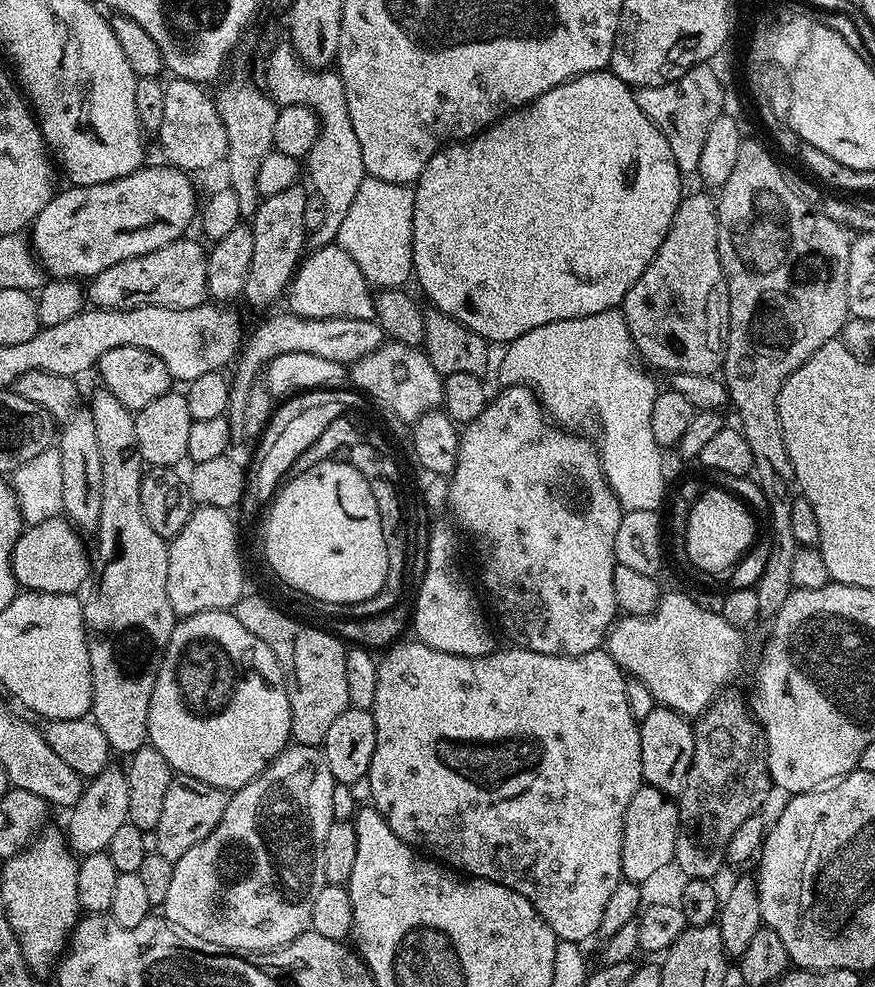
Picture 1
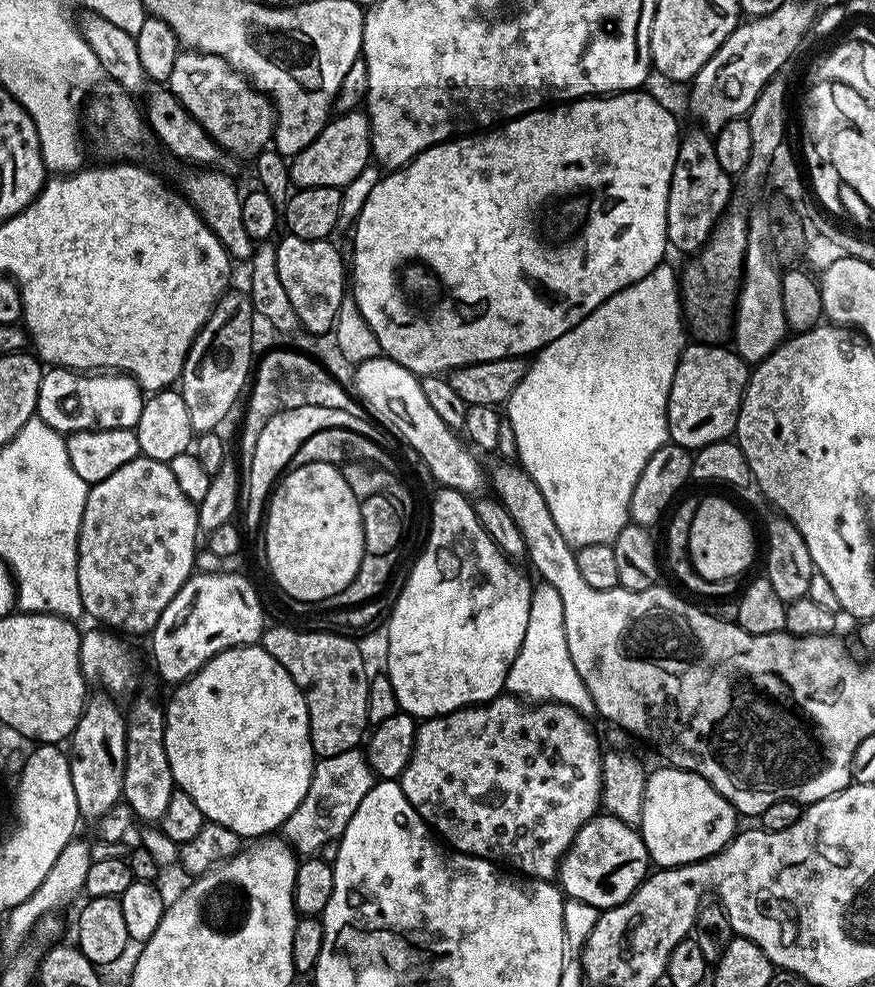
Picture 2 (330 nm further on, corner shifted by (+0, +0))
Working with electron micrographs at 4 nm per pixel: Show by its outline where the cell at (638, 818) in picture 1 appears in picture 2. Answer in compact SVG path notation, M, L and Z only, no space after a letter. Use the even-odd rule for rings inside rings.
M597 814L580 827L574 842L561 858L558 884L567 899L590 902L590 906L603 910L626 902L626 898L630 898L630 894L634 894L634 890L638 890L638 886L644 877L649 875L649 872L648 851L642 842L639 831L633 825L622 822L618 818L607 814Z

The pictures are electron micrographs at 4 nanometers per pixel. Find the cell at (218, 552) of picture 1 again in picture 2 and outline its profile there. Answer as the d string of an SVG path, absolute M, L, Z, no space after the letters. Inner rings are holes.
M231 570L214 574L196 572L185 582L182 590L174 594L170 606L162 610L162 618L158 618L158 622L152 627L150 639L152 639L152 660L156 663L156 672L169 686L183 684L222 650L257 643L263 637L265 627L264 608L260 605L260 596L246 577L239 576Z

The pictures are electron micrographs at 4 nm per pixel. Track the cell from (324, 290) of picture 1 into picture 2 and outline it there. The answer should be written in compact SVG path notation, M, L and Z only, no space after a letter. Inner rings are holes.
M291 234L276 244L278 278L286 286L286 295L298 314L300 328L320 336L336 326L340 307L346 302L346 256L332 245L331 239L307 240Z

